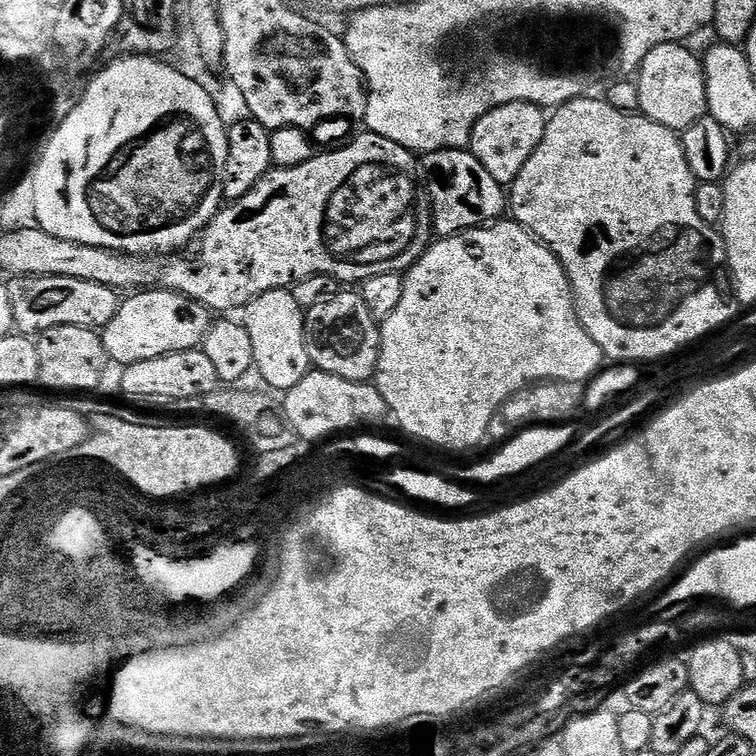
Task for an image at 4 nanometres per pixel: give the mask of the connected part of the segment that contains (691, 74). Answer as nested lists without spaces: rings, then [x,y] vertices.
[[[683,43],[663,44],[650,50],[640,63],[635,83],[638,86],[639,111],[646,118],[658,122],[658,126],[666,126],[680,134],[708,115],[706,78],[701,57],[695,56]]]

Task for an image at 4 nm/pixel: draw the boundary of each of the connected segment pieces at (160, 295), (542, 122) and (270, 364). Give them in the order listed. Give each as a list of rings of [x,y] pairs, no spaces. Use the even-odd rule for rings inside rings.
[[[165,288],[140,290],[123,301],[114,314],[114,318],[102,330],[106,354],[113,365],[127,366],[134,362],[146,362],[150,358],[162,358],[166,354],[185,352],[191,348],[200,348],[203,345],[208,329],[214,323],[214,316],[209,309],[204,308],[197,300],[190,299],[177,292],[168,292]]]
[[[510,102],[482,114],[472,131],[472,142],[470,150],[482,166],[486,166],[486,171],[494,177],[494,182],[511,186],[522,174],[522,166],[530,162],[534,150],[542,142],[546,134],[548,116],[545,109],[536,104],[526,102]]]
[[[287,288],[270,290],[266,294],[254,298],[242,309],[244,329],[246,334],[250,334],[250,342],[254,345],[255,371],[257,373],[260,371],[261,378],[270,387],[277,388],[277,393],[280,394],[298,386],[298,382],[302,382],[302,378],[312,368],[310,354],[306,354],[306,346],[304,345],[304,314],[305,309],[300,308],[298,302],[294,302],[294,294]]]

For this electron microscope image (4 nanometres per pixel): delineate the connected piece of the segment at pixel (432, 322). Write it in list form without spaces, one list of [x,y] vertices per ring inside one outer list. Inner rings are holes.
[[[501,218],[483,228],[471,228],[437,239],[428,245],[417,264],[408,269],[402,286],[402,302],[398,302],[394,314],[387,316],[380,324],[380,357],[374,383],[382,398],[392,404],[391,415],[395,420],[404,420],[412,432],[420,432],[420,436],[428,436],[428,440],[436,440],[436,444],[452,444],[461,448],[463,444],[476,444],[476,440],[482,439],[484,424],[488,424],[488,416],[492,416],[492,405],[504,400],[504,395],[512,392],[514,386],[524,384],[524,380],[535,376],[565,376],[568,380],[580,380],[580,376],[588,376],[588,372],[599,373],[603,364],[606,364],[604,352],[594,342],[594,338],[590,338],[578,318],[572,287],[559,258],[523,224],[511,218]]]

